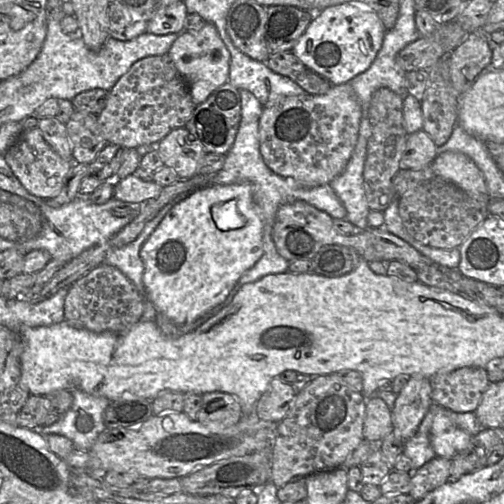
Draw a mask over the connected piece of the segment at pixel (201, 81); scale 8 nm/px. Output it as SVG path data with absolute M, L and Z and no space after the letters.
M206 22L199 31L185 30L180 33L167 54L187 83L196 105L203 103L213 91L228 82L231 54L212 23Z

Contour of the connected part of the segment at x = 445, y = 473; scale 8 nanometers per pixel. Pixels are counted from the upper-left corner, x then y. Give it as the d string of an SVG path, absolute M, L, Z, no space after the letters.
M435 457L411 475L409 495L416 501L450 480L451 459Z

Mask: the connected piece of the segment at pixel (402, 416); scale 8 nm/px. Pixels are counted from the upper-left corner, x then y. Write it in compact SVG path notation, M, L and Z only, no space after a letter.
M411 376L397 394L391 410L393 432L402 442L412 438L433 404L432 381L423 376Z

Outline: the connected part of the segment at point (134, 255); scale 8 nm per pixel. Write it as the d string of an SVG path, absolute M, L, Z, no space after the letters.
M190 189L175 197L172 201L168 202L168 204L165 205L152 220L145 224L142 231L132 242L120 248L111 248L107 252L103 263L119 269L136 286L142 297L142 300L146 300L146 302L149 304L153 303L149 298L143 284L144 262L140 257L141 247L143 243L150 237L152 232L161 223L171 208L187 198L196 190L198 189Z

